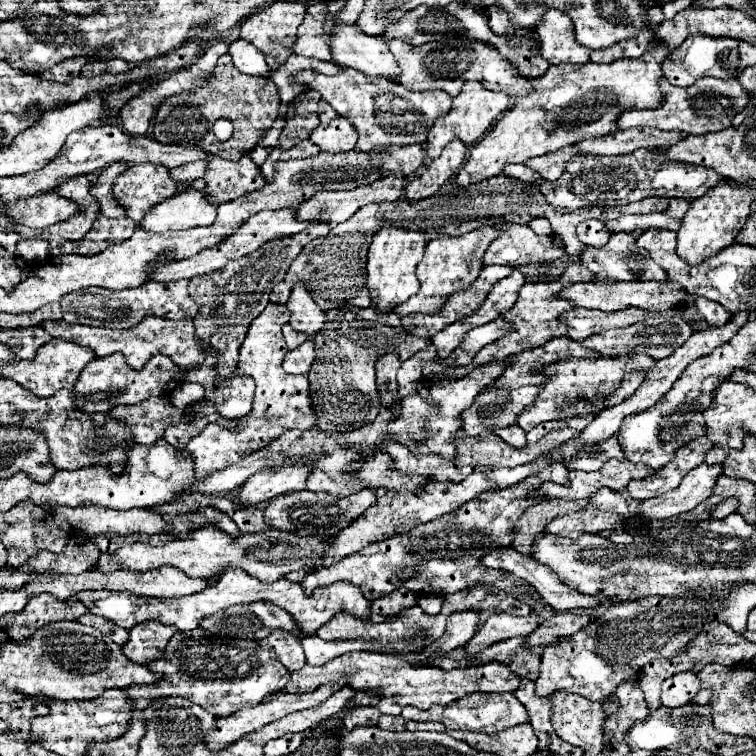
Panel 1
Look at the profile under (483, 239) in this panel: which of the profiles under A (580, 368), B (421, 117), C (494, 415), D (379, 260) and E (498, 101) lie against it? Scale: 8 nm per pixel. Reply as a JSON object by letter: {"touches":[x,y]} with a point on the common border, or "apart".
{"A":"apart","B":"apart","C":"apart","D":{"touches":[416,277]},"E":"apart"}

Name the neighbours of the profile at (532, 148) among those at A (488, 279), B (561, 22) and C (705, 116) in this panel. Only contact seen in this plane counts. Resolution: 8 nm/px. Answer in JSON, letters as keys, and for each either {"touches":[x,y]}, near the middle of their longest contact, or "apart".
{"A":"apart","B":{"touches":[569,63]},"C":{"touches":[642,108]}}

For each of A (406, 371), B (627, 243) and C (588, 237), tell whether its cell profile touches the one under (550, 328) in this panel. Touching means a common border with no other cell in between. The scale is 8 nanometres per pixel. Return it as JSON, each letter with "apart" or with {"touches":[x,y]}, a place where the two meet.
{"A":{"touches":[423,365]},"B":{"touches":[588,269]},"C":"apart"}

